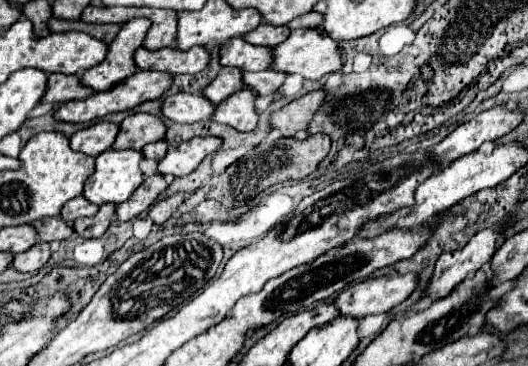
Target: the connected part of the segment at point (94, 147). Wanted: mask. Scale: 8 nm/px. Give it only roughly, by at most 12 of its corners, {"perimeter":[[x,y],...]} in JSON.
{"perimeter":[[100,121],[76,131],[70,147],[98,157],[112,147],[118,125]]}

